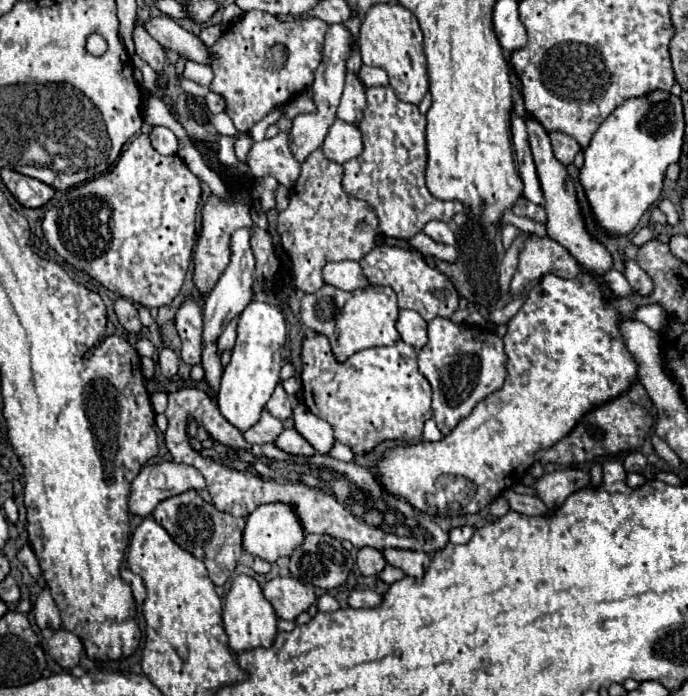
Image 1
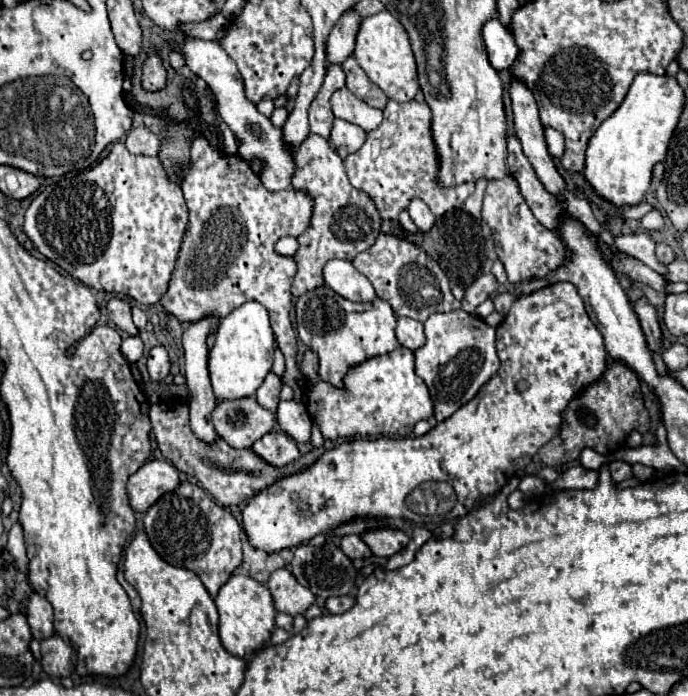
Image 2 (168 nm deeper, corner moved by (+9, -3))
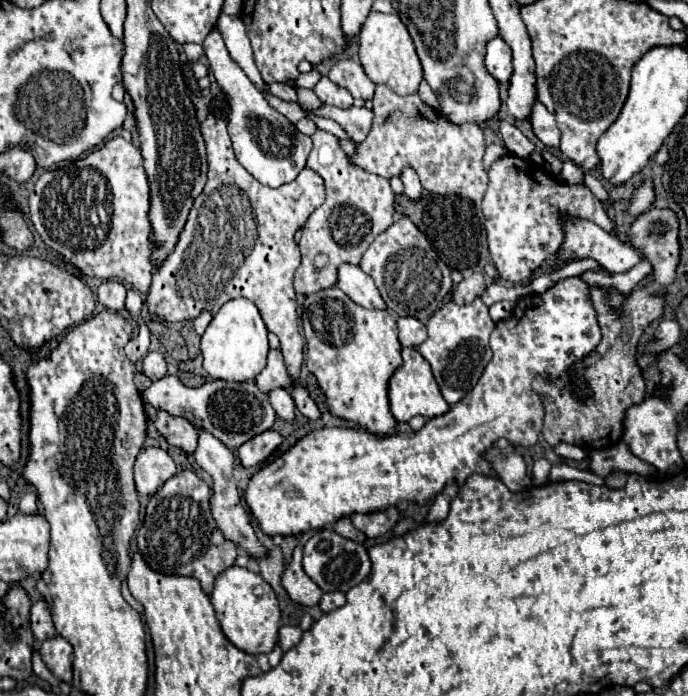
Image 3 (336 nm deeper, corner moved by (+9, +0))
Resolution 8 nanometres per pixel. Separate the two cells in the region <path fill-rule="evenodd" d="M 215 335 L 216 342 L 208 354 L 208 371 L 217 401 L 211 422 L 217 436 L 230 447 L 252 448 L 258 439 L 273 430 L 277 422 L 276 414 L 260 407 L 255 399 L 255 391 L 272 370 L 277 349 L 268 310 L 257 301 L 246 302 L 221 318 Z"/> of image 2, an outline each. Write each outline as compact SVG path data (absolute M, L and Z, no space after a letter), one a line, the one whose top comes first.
M257 301L246 302L221 318L215 335L216 342L208 354L208 371L216 401L255 397L255 391L272 370L277 349L268 310Z
M255 397L234 401L221 401L212 412L217 436L234 449L252 448L266 433L273 430L276 414L258 405Z

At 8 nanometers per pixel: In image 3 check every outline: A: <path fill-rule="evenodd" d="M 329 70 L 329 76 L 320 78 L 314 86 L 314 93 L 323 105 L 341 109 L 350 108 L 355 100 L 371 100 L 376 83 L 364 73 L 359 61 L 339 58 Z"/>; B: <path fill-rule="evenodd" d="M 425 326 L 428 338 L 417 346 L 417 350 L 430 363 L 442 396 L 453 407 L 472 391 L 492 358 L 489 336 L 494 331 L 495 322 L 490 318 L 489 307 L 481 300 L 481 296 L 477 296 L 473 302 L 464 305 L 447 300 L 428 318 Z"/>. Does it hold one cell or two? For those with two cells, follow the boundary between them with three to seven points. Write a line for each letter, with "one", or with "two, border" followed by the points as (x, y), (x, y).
A: two, border (328, 76), (331, 81), (343, 87), (353, 100)
B: one

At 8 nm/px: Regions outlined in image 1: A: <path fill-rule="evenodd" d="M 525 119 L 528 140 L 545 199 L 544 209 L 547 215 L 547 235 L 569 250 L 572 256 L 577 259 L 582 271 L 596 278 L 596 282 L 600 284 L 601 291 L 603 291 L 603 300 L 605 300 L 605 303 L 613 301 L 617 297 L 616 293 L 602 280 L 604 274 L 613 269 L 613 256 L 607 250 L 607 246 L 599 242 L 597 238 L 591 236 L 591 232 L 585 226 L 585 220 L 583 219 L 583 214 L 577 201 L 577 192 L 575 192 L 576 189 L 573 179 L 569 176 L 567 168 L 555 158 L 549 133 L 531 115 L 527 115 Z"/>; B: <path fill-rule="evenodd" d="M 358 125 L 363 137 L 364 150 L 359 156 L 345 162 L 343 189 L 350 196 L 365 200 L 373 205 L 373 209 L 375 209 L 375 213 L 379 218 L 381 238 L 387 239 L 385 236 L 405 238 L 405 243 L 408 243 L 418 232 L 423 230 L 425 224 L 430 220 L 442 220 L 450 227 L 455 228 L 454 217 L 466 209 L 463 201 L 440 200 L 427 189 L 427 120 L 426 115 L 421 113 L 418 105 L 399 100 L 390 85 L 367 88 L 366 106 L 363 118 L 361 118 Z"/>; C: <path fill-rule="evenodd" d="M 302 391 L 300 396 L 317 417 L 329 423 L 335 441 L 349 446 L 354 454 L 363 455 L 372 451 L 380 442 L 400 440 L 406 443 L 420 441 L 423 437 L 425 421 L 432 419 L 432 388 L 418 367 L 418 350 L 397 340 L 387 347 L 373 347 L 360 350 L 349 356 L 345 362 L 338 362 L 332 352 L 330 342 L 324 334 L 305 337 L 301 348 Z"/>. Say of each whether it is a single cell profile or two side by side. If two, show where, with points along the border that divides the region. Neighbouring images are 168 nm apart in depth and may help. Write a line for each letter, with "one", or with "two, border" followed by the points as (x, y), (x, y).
A: one
B: one
C: one

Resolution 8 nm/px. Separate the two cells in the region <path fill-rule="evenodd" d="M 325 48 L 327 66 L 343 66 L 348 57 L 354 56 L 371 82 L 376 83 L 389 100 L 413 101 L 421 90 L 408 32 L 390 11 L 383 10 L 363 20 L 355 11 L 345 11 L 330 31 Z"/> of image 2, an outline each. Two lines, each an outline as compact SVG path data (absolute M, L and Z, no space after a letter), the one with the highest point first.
M352 10L344 14L334 24L326 39L325 59L327 66L343 66L348 57L353 56L356 44L356 34L362 18Z
M380 11L360 22L353 56L371 82L376 83L389 100L398 103L415 100L421 87L414 52L411 49L408 32L390 11Z

